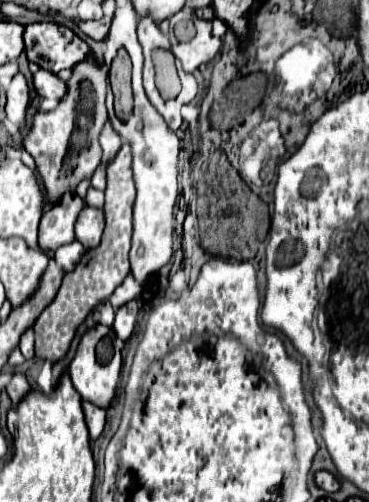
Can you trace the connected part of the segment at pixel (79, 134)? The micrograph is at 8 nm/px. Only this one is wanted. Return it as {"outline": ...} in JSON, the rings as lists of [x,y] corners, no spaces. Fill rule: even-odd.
{"outline":[[[91,52],[89,62],[79,62],[77,66],[73,66],[73,76],[67,82],[65,98],[53,110],[35,114],[29,132],[23,136],[23,148],[35,160],[35,170],[41,178],[47,202],[57,204],[67,192],[75,192],[77,184],[81,180],[91,180],[93,170],[101,164],[99,134],[107,122],[105,92],[107,92],[107,74],[103,72],[103,66],[97,60],[97,56]],[[75,140],[77,140],[77,158],[75,156],[69,158],[67,154],[71,150],[71,144],[75,144]]]}

